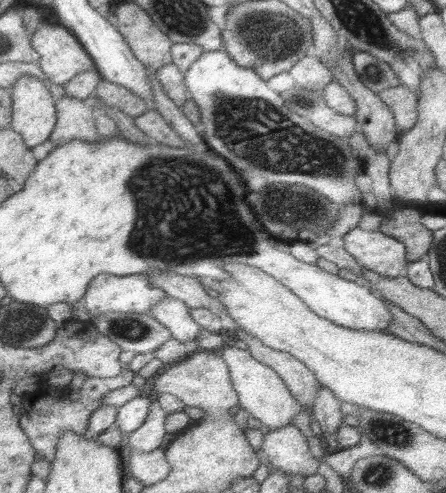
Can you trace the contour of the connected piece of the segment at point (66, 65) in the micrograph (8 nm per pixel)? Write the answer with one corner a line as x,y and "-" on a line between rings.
41,25
31,35
31,49
39,55
37,65
55,85
65,85
83,71
93,71
93,59
83,51
75,35
63,25

